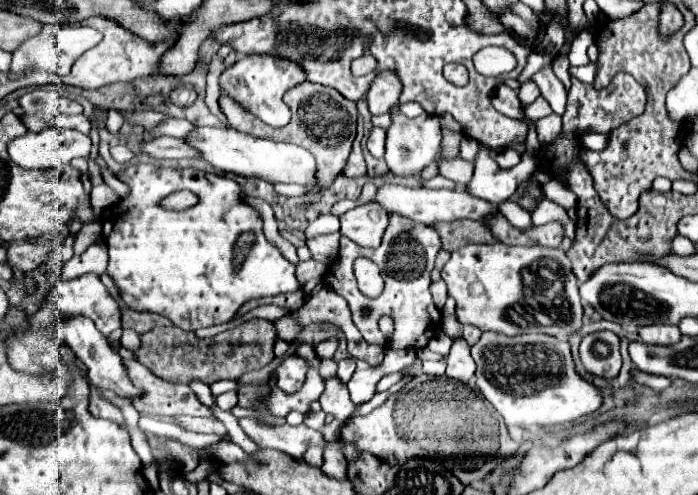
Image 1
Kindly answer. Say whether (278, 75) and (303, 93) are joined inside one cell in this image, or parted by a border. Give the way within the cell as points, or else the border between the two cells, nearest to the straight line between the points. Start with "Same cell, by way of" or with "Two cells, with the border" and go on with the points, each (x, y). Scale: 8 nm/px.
Two cells, with the border (228, 95), (262, 122), (274, 128), (281, 128), (287, 126), (292, 117), (291, 110), (284, 102), (284, 94), (290, 88), (306, 81)

